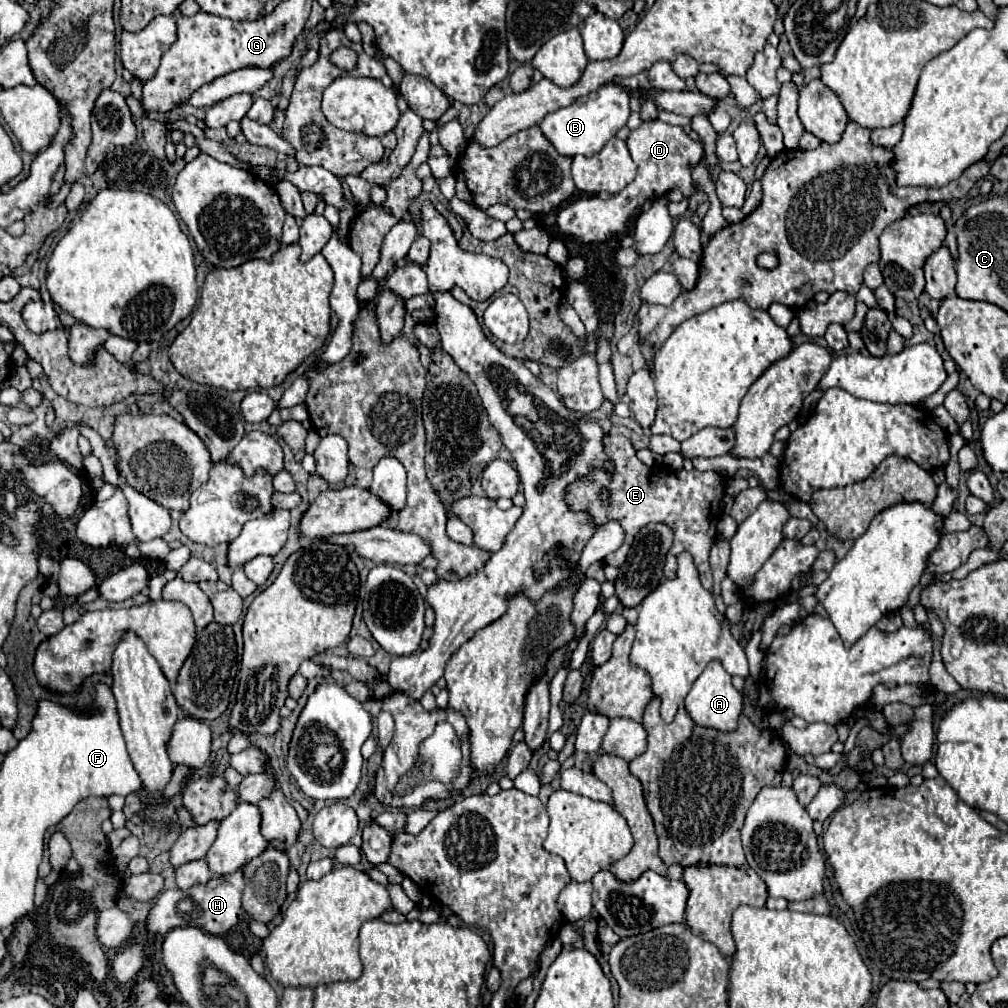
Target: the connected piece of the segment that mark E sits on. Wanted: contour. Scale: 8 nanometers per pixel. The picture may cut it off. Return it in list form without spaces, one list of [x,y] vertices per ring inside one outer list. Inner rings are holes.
[[[605,435],[603,437],[603,451],[607,459],[613,463],[613,473],[605,469],[597,469],[597,501],[581,501],[583,511],[593,519],[595,525],[607,523],[617,519],[625,529],[625,541],[619,551],[609,553],[605,557],[607,565],[621,567],[625,563],[627,551],[633,543],[633,537],[641,527],[647,523],[667,523],[675,531],[673,547],[669,549],[665,561],[665,577],[673,579],[677,575],[677,555],[687,551],[693,555],[695,565],[699,571],[705,571],[705,577],[699,577],[703,587],[711,591],[711,569],[709,569],[709,549],[717,539],[715,523],[721,517],[721,497],[725,491],[725,481],[715,471],[669,471],[665,467],[647,467],[636,456],[636,450],[630,440],[623,435]],[[609,487],[609,503],[603,505],[599,499],[599,489]]]

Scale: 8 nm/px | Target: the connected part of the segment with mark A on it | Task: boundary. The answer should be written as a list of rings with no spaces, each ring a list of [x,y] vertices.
[[[711,661],[705,671],[695,679],[689,695],[685,697],[685,709],[695,725],[709,727],[717,731],[735,731],[737,719],[743,711],[743,697],[741,693],[731,685],[731,675],[721,667],[719,661]]]

